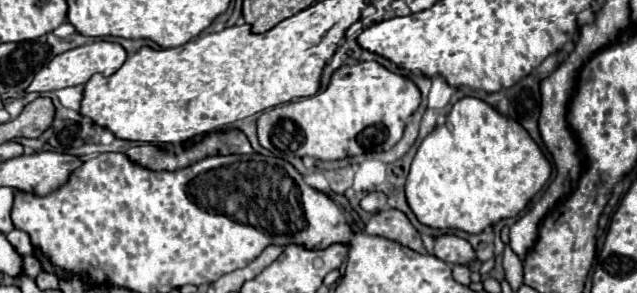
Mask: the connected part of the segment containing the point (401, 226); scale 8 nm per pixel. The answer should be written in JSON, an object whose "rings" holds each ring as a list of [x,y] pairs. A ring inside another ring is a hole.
{"rings":[[[382,210],[382,212],[376,212],[370,222],[366,224],[364,228],[366,234],[370,236],[382,236],[382,238],[388,238],[388,240],[394,240],[402,246],[408,246],[420,254],[424,254],[424,244],[422,244],[422,238],[418,234],[418,230],[412,226],[412,222],[408,220],[408,216],[400,210]]]}

